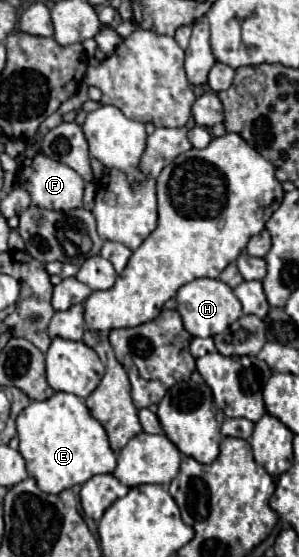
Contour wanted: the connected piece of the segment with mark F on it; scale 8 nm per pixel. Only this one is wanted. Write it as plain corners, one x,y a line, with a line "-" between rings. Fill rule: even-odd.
38,153
32,161
32,165
24,167
22,171
18,171
16,175
18,179
18,185
24,187
30,197
32,197
32,203
36,207
42,207
42,209
56,209
56,211
70,211
70,209
78,209
82,207
82,193
84,193
84,179
68,169
64,163
58,163
58,161
52,161
50,157
44,157
42,153

